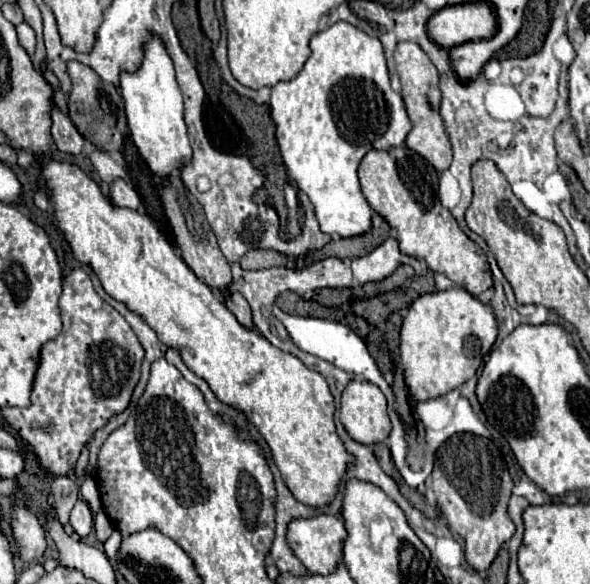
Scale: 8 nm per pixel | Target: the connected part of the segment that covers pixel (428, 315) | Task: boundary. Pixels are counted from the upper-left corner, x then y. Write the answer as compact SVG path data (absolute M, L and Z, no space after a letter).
M454 286L418 296L408 308L400 330L400 360L410 394L418 402L424 402L462 386L476 374L496 336L498 322L492 306L468 290Z

